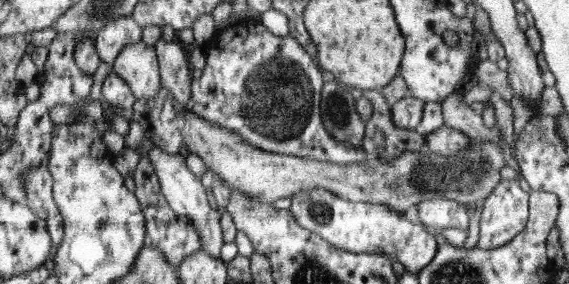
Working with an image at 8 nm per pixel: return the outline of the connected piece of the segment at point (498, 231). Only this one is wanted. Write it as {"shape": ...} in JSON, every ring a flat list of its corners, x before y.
{"shape":[[503,180,485,199,480,214,478,248,494,250,508,244,525,228,529,219,529,194,520,188,519,181]]}

